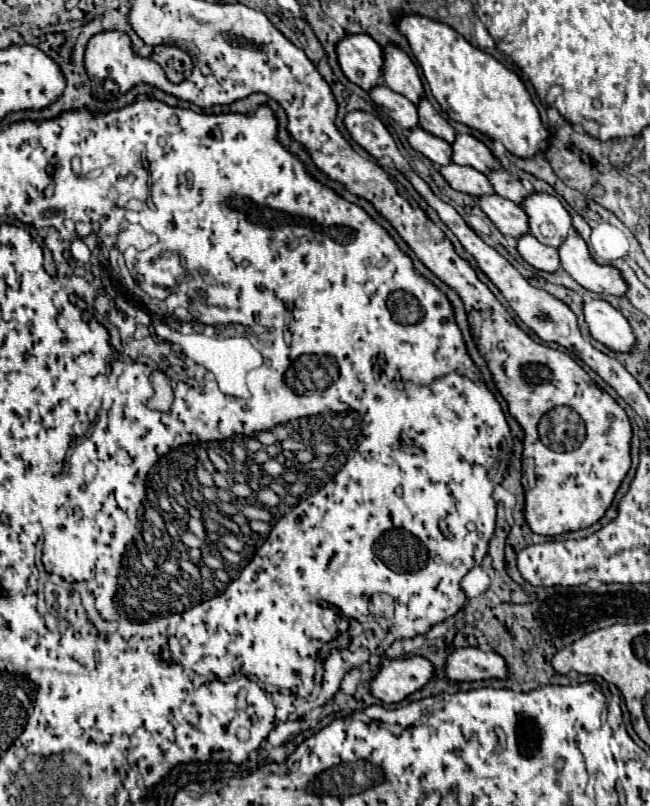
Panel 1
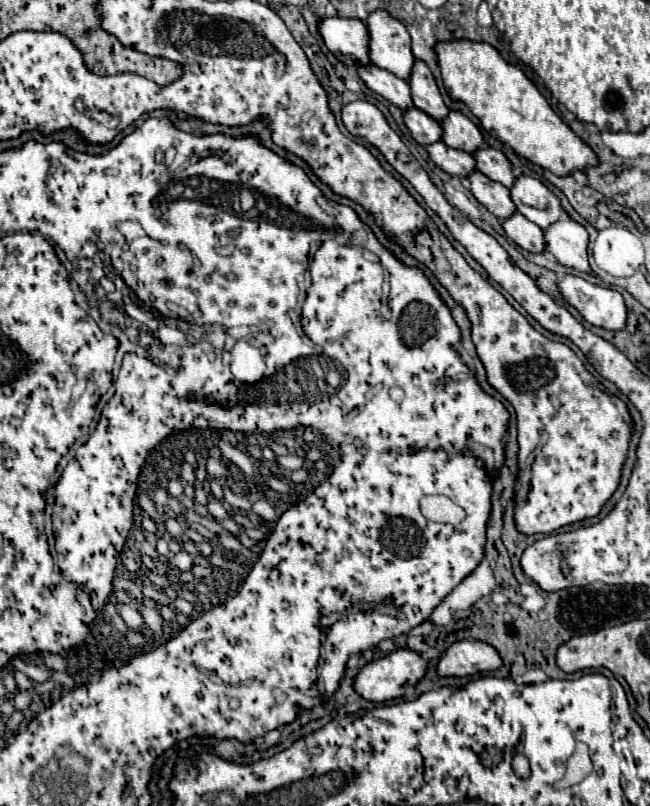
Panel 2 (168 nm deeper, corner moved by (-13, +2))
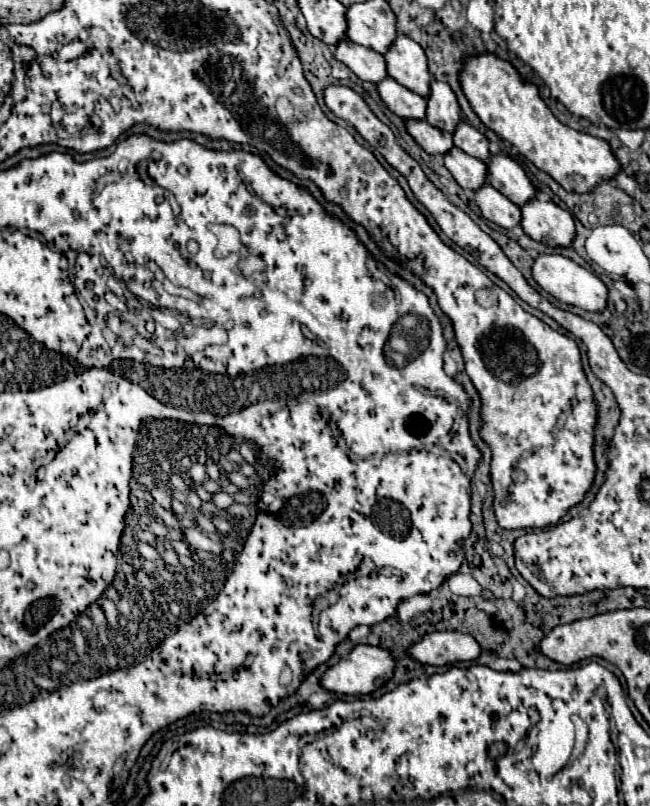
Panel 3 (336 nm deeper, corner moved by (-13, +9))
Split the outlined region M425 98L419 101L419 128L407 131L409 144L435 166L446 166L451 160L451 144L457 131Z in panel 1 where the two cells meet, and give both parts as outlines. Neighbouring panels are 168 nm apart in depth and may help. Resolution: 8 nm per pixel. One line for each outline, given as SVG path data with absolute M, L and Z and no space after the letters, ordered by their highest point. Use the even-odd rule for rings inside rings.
M427 98L419 101L419 128L424 129L431 135L440 137L440 139L448 143L454 143L457 134L456 129L432 106Z
M417 128L407 131L407 138L413 149L435 166L441 167L453 163L451 160L451 143L440 139L440 137Z

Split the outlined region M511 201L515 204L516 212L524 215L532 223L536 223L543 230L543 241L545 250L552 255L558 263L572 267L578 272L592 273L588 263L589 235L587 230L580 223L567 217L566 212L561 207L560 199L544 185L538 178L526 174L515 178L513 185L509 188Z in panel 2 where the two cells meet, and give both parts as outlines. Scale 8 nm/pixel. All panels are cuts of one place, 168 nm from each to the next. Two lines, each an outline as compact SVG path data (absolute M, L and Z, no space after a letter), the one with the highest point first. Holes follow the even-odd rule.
M524 174L515 178L509 188L509 194L515 204L516 212L536 223L541 229L567 217L561 207L560 199L533 176Z
M566 217L542 230L545 250L558 263L578 272L592 273L587 258L589 235L583 225Z

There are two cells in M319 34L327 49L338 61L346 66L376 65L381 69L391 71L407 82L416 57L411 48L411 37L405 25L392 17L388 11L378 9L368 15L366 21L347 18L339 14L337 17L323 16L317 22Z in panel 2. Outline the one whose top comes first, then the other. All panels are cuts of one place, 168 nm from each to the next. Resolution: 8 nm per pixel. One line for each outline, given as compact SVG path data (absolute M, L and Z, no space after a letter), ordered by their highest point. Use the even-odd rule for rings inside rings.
M383 9L368 15L365 25L369 33L370 64L391 71L407 82L416 57L405 25Z
M327 14L318 20L317 29L327 49L343 65L370 65L369 33L364 21Z

